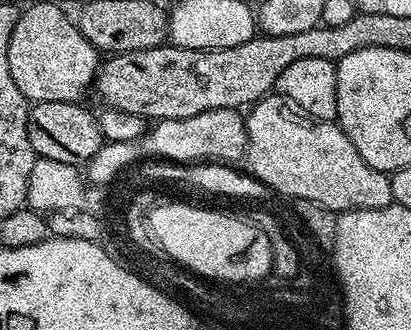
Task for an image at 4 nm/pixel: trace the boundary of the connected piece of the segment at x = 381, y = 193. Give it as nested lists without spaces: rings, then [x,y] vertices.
[[[284,95],[263,97],[256,105],[252,106],[245,117],[245,130],[249,136],[247,162],[249,161],[250,166],[248,165],[248,168],[251,170],[253,176],[269,186],[274,194],[279,195],[279,193],[282,193],[283,196],[290,197],[294,202],[299,199],[311,199],[311,203],[319,203],[338,215],[351,211],[352,209],[382,209],[383,207],[394,204],[390,174],[379,171],[375,167],[371,167],[371,163],[367,163],[367,159],[363,159],[363,155],[359,155],[359,151],[355,151],[355,143],[351,143],[351,139],[342,131],[340,124],[331,121],[317,121],[315,118],[307,116],[306,113],[302,113],[301,110]]]

